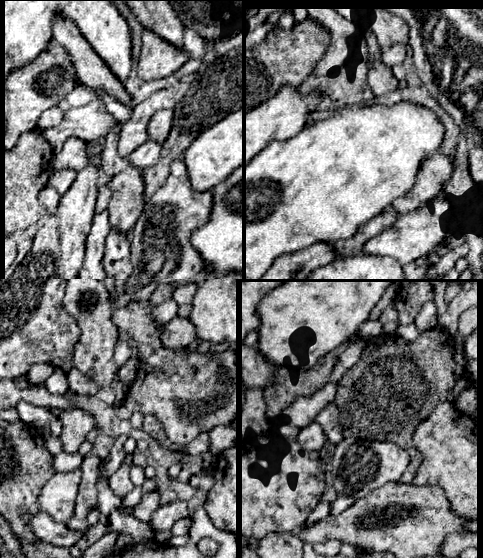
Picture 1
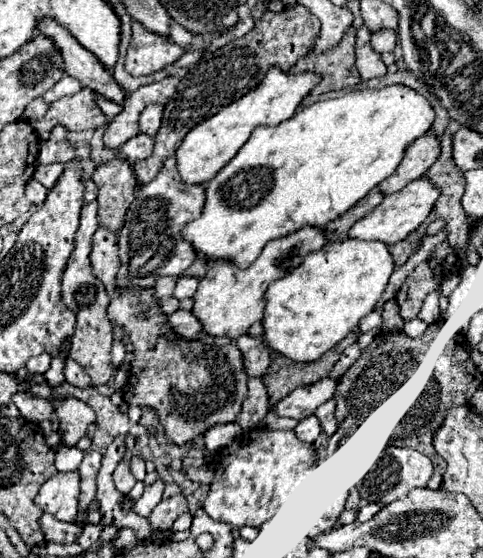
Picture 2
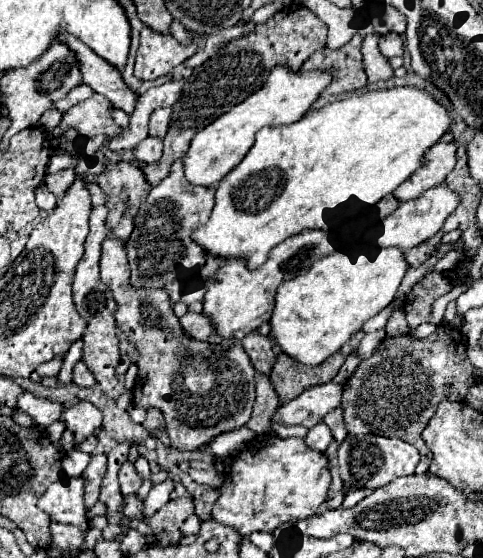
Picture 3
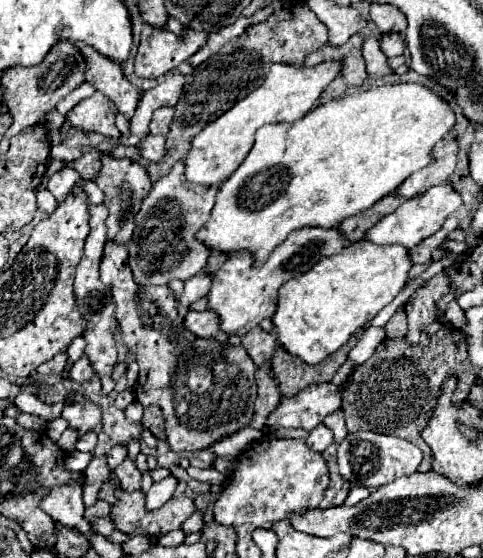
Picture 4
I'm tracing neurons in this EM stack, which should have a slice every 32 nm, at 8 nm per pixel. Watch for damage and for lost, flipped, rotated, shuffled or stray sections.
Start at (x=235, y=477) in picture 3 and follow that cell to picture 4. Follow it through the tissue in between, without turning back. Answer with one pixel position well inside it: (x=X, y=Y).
(x=277, y=476)

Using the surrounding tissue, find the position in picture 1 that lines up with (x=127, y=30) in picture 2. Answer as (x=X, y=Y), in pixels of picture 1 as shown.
(x=139, y=36)

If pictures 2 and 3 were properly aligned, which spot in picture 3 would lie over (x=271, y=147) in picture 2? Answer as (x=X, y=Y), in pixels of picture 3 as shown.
(x=278, y=151)

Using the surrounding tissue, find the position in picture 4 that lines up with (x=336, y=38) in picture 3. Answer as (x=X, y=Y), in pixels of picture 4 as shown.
(x=336, y=38)

